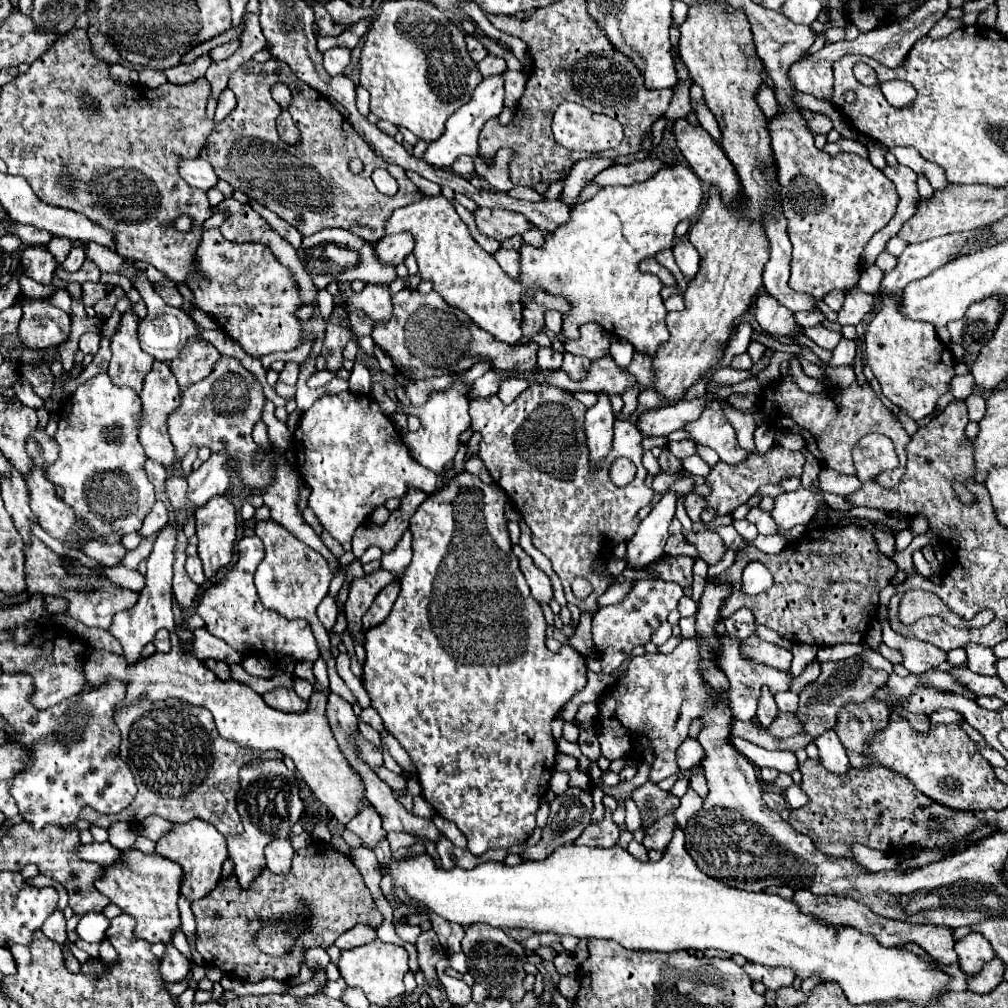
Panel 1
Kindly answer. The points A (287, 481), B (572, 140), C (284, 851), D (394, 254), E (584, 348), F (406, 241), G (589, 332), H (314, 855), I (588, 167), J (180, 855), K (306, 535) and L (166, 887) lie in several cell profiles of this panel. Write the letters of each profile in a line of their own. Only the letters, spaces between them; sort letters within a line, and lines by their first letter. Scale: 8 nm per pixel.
A K
B
C
D F
E G
H
I
J
L

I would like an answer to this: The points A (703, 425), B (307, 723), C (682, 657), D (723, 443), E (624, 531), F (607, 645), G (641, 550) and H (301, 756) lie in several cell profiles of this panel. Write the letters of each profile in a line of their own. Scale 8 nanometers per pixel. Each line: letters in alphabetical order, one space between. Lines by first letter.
A D
B H
C
E
F
G

